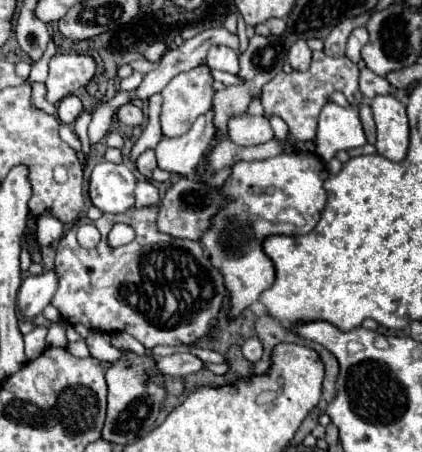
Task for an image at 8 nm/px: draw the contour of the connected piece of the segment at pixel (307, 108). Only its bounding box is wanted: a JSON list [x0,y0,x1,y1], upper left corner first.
[261,52,368,142]

